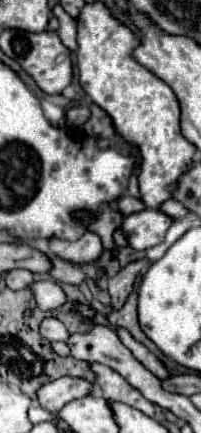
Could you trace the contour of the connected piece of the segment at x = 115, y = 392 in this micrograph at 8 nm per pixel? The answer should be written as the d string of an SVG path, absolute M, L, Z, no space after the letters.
M90 364L90 370L96 374L96 384L100 384L108 402L124 402L132 408L138 408L146 416L154 416L154 404L148 402L138 390L134 390L118 372L106 370L98 380L98 364Z

